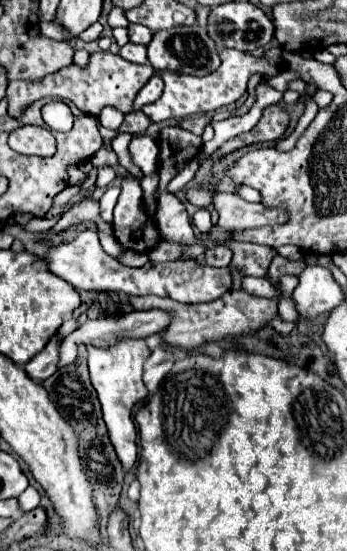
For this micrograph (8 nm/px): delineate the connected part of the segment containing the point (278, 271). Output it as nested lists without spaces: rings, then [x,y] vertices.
[[[277,255],[273,261],[271,261],[271,267],[269,267],[269,279],[271,281],[279,281],[283,275],[293,275],[293,277],[299,277],[303,273],[303,261],[305,256],[299,261],[287,261],[283,259],[281,255]]]

